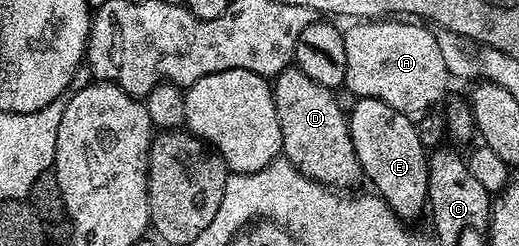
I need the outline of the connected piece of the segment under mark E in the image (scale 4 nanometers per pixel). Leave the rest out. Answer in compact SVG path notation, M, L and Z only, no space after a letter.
M360 99L353 100L354 108L349 108L348 118L350 121L350 136L352 137L352 149L356 149L356 157L362 166L362 174L368 180L373 190L382 200L392 208L398 215L409 217L409 215L418 215L427 210L428 204L428 147L422 144L422 139L418 136L418 131L414 128L415 120L409 115L400 113L392 109L379 99Z

